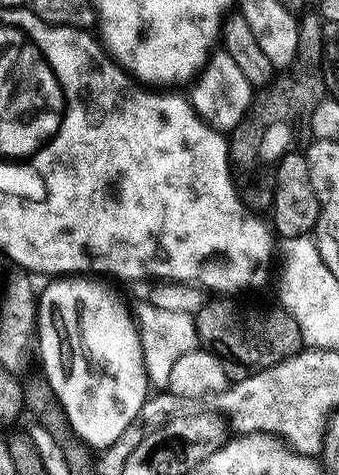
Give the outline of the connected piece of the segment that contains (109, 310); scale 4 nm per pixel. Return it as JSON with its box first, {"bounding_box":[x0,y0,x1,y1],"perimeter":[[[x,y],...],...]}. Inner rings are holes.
{"bounding_box":[37,276,149,448],"perimeter":[[[59,276],[52,277],[46,283],[42,293],[37,298],[37,354],[39,350],[39,358],[43,361],[42,377],[49,380],[49,384],[53,388],[53,392],[57,396],[57,400],[61,404],[61,408],[67,414],[71,427],[75,429],[75,434],[83,439],[88,446],[92,448],[109,447],[125,428],[136,421],[142,412],[142,406],[149,397],[149,383],[147,381],[146,368],[143,366],[143,348],[139,339],[139,327],[136,319],[131,319],[131,314],[102,286],[99,282],[94,282],[91,278],[83,278],[87,276],[71,276],[71,286],[67,286],[67,302],[59,302]]]}

